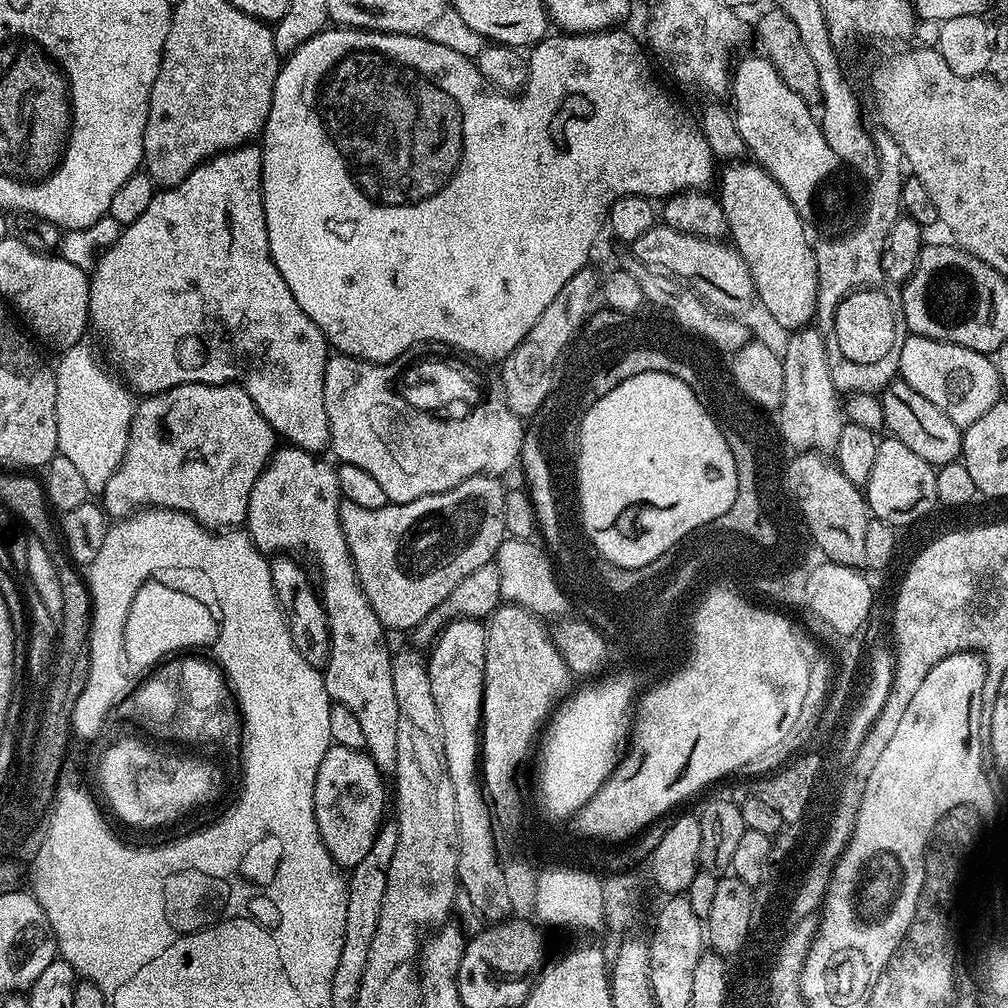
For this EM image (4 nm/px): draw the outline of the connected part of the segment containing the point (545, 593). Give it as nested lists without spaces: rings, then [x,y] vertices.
[[[507,537],[496,551],[494,563],[499,571],[500,596],[505,603],[517,604],[541,618],[554,615],[560,618],[569,613],[569,597],[561,588],[549,555],[539,543]]]

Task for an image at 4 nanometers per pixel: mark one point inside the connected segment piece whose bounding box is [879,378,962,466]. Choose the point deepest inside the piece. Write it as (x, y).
(915, 421)

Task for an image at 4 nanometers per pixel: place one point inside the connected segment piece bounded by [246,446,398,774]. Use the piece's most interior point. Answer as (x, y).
(295, 506)

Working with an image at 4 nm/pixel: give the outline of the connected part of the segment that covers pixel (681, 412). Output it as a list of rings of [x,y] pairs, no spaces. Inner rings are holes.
[[[635,376],[635,378],[626,378],[626,382],[622,386],[616,387],[616,392],[608,395],[608,400],[599,400],[592,408],[592,416],[587,416],[585,419],[585,437],[586,441],[580,444],[580,469],[582,469],[582,478],[584,480],[584,503],[578,506],[578,513],[580,513],[580,520],[584,523],[584,532],[588,535],[588,540],[601,552],[599,554],[605,561],[615,565],[616,568],[640,568],[654,562],[662,555],[666,555],[673,551],[676,544],[681,543],[686,539],[691,532],[696,528],[702,527],[703,524],[709,523],[712,519],[718,518],[719,515],[725,514],[728,510],[728,503],[730,502],[729,490],[732,488],[732,479],[736,472],[730,471],[730,458],[728,457],[728,448],[722,447],[720,441],[720,432],[715,432],[712,425],[706,417],[704,417],[703,409],[700,409],[694,400],[690,399],[690,393],[687,392],[682,386],[676,385],[669,376]]]

